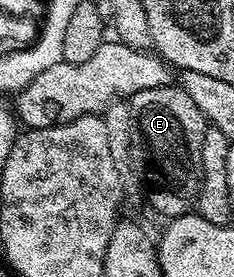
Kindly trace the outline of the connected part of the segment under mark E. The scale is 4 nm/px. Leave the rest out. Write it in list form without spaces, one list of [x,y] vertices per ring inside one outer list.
[[[178,85],[142,89],[127,100],[132,122],[133,148],[131,158],[140,162],[140,183],[144,186],[144,199],[160,215],[175,217],[187,215],[197,206],[200,198],[200,166],[202,165],[202,137],[206,120],[198,105],[190,101],[187,91]]]

